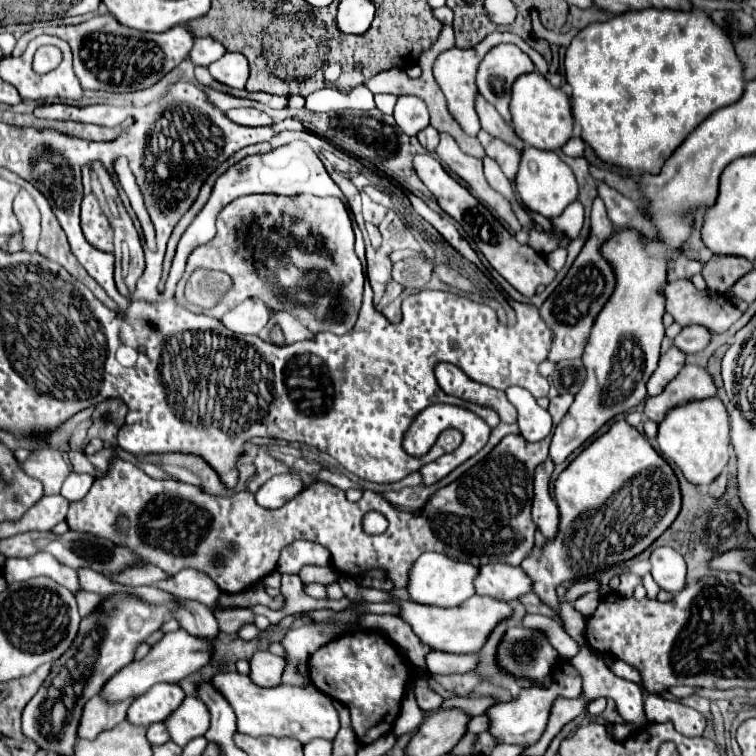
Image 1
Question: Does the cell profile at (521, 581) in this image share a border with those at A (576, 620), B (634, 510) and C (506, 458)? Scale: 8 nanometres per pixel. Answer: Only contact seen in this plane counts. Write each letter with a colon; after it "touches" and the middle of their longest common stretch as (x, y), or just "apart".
A: apart
B: touches (528, 576)
C: touches (500, 562)

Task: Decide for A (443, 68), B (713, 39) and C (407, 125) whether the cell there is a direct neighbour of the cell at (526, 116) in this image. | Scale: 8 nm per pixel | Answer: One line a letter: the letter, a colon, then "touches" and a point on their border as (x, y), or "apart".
A: touches (541, 74)
B: touches (571, 105)
C: apart

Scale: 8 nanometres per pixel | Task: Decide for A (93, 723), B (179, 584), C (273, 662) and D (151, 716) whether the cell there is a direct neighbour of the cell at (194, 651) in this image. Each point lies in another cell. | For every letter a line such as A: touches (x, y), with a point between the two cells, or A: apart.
A: touches (113, 701)
B: apart
C: apart
D: touches (153, 686)

